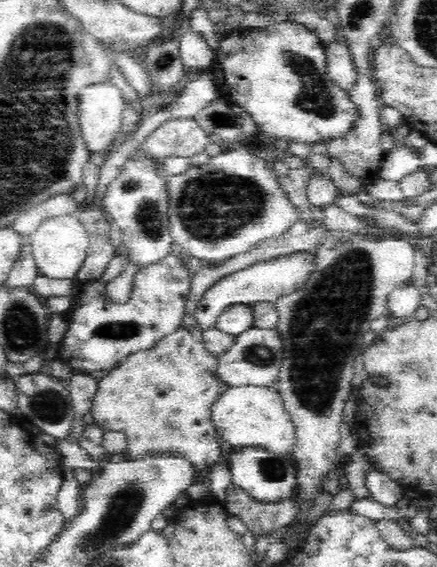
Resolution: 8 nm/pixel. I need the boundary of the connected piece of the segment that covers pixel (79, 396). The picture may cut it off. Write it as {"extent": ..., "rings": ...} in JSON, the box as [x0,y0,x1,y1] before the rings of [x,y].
{"extent":[65,373,98,441],"rings":[[[83,373],[71,377],[65,384],[69,390],[69,396],[73,400],[74,412],[77,415],[69,439],[77,441],[77,437],[81,437],[81,433],[83,433],[82,416],[90,411],[93,398],[97,395],[98,380],[95,376]]]}

